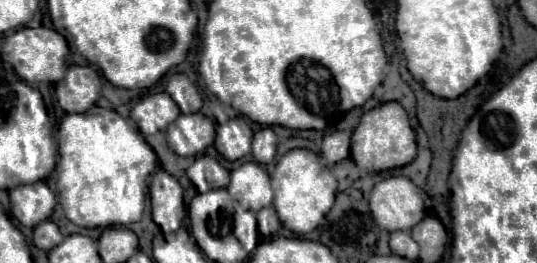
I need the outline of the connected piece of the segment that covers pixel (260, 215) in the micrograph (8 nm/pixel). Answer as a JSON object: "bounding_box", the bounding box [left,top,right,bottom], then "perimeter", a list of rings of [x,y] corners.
{"bounding_box":[256,207,280,237],"perimeter":[[[264,207],[262,211],[258,211],[256,219],[258,219],[258,231],[264,237],[270,237],[272,233],[276,233],[280,229],[280,219],[272,207]]]}

